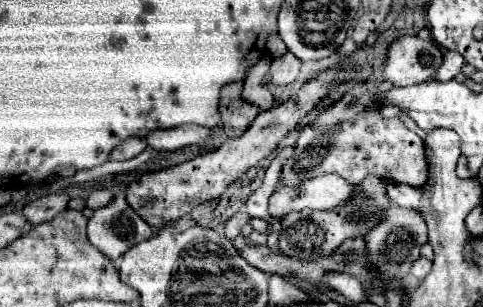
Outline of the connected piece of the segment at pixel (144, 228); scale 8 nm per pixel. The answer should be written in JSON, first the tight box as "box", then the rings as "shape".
{"box":[88,192,154,260],"shape":[[[118,192],[114,200],[94,210],[88,222],[88,240],[110,260],[118,260],[132,246],[154,236],[154,230],[128,206],[124,192]]]}

